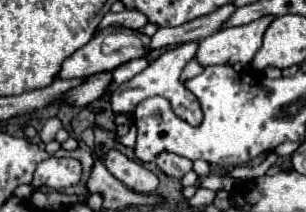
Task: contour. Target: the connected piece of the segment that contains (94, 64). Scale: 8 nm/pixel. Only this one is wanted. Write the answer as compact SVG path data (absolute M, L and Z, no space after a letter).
M116 27L100 31L92 41L88 41L84 47L74 51L66 63L62 63L62 71L58 71L58 79L74 79L74 77L90 77L102 71L112 71L114 67L122 65L124 59L121 59L120 50L104 55L102 53L102 41L106 33L116 31Z

